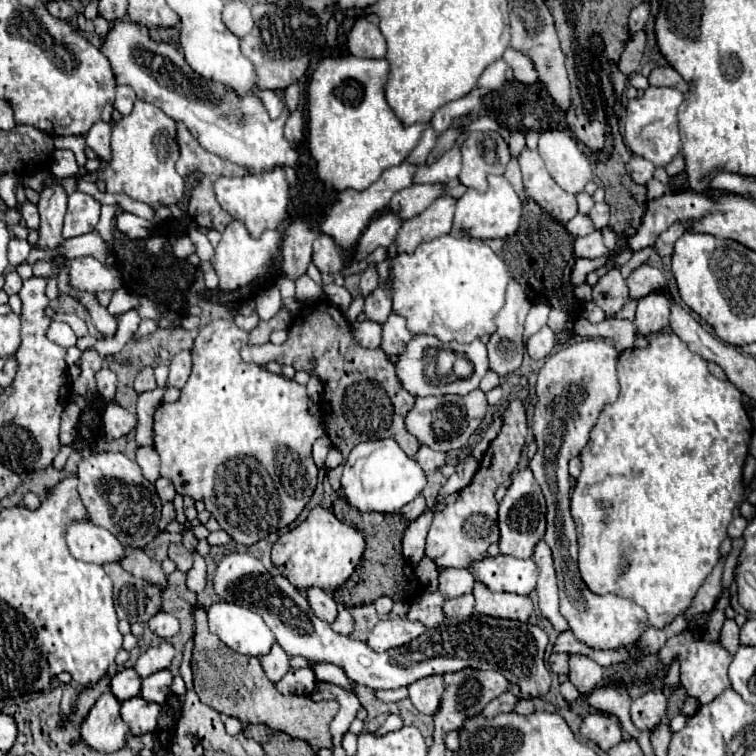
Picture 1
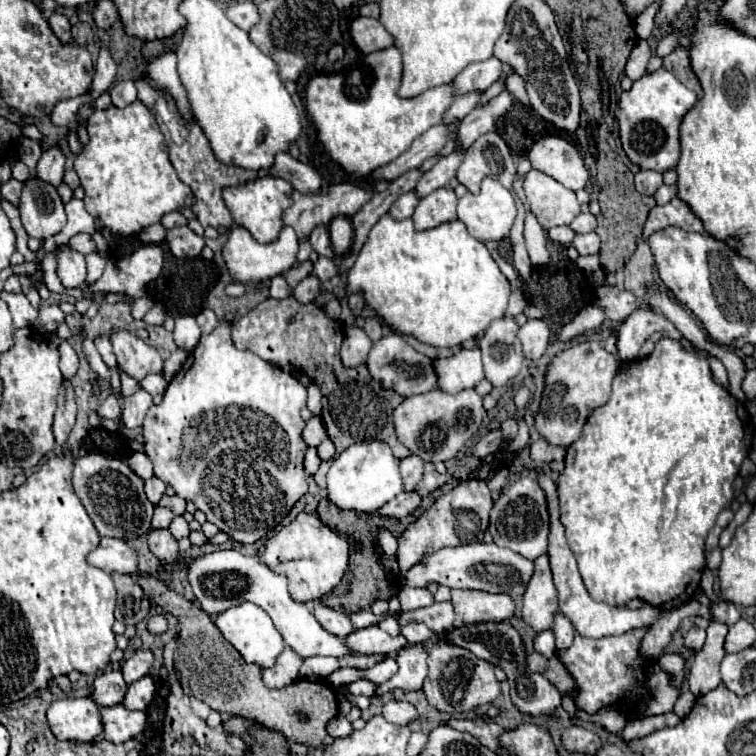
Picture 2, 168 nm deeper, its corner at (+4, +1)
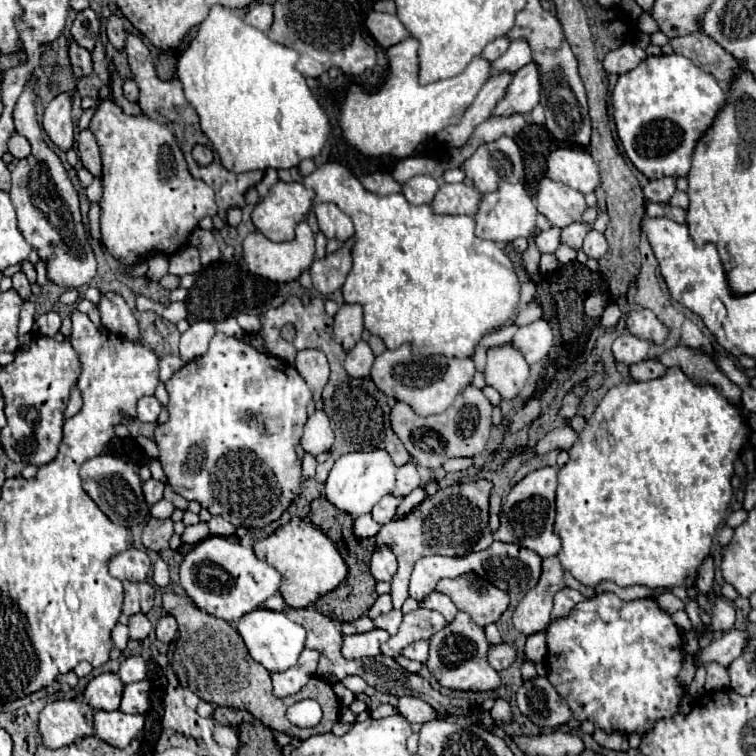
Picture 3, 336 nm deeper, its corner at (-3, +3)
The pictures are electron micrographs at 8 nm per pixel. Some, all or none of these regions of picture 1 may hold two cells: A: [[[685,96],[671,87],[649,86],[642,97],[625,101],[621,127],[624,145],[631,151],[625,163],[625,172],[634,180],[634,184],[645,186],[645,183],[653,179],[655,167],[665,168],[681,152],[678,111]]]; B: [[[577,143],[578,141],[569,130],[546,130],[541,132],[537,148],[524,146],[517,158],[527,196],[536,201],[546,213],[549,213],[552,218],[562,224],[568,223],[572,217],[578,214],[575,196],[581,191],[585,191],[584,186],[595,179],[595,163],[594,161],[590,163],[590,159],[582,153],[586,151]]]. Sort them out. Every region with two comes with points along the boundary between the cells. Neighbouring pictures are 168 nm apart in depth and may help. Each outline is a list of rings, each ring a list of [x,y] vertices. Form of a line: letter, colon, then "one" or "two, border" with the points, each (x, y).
A: two, border (631, 154), (640, 154), (655, 166)
B: two, border (537, 148), (545, 169), (551, 178), (564, 190), (575, 195)

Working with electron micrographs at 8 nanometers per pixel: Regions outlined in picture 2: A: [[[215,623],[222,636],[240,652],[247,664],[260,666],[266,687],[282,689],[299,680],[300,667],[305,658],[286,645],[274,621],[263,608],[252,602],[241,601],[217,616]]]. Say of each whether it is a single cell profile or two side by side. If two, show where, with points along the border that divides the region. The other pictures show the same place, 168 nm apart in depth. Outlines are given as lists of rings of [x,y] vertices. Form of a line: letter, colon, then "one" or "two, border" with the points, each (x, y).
A: two, border (286, 645), (273, 665), (261, 669)

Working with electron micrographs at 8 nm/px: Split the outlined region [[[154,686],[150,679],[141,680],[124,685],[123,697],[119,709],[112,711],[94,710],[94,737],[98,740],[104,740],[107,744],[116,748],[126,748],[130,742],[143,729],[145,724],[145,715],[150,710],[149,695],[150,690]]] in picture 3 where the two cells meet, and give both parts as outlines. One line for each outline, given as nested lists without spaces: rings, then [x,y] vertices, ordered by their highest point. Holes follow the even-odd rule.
[[[150,679],[124,685],[119,710],[125,714],[146,714],[150,710],[149,695],[154,686]]]
[[[94,710],[94,737],[116,748],[126,748],[143,729],[143,714],[125,714],[121,710]]]

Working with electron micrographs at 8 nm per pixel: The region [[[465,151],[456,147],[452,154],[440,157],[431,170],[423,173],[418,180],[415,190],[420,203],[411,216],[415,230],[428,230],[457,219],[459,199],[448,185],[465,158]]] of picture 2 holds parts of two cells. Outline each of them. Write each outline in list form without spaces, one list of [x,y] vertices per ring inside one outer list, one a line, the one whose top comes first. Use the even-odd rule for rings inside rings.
[[[456,147],[452,154],[440,157],[431,170],[423,173],[423,176],[418,180],[417,186],[415,186],[420,199],[425,198],[434,190],[438,190],[438,188],[449,185],[450,180],[456,176],[463,158],[465,158],[465,151],[461,147]]]
[[[451,187],[438,188],[425,198],[420,199],[416,206],[412,221],[417,231],[428,230],[440,226],[444,222],[457,219],[457,198]]]

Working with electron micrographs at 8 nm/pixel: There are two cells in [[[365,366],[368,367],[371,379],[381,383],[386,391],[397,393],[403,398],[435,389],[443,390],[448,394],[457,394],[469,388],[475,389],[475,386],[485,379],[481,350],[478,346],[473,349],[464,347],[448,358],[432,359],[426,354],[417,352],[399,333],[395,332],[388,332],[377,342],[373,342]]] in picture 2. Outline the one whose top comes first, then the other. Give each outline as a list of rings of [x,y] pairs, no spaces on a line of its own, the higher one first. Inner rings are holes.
[[[388,332],[377,342],[373,342],[365,366],[368,367],[371,379],[381,383],[386,391],[397,393],[403,398],[424,394],[438,387],[438,375],[433,359],[417,352],[399,333]]]
[[[463,348],[448,358],[433,359],[433,366],[438,375],[437,389],[448,394],[457,394],[469,388],[475,389],[485,379],[481,350]]]

